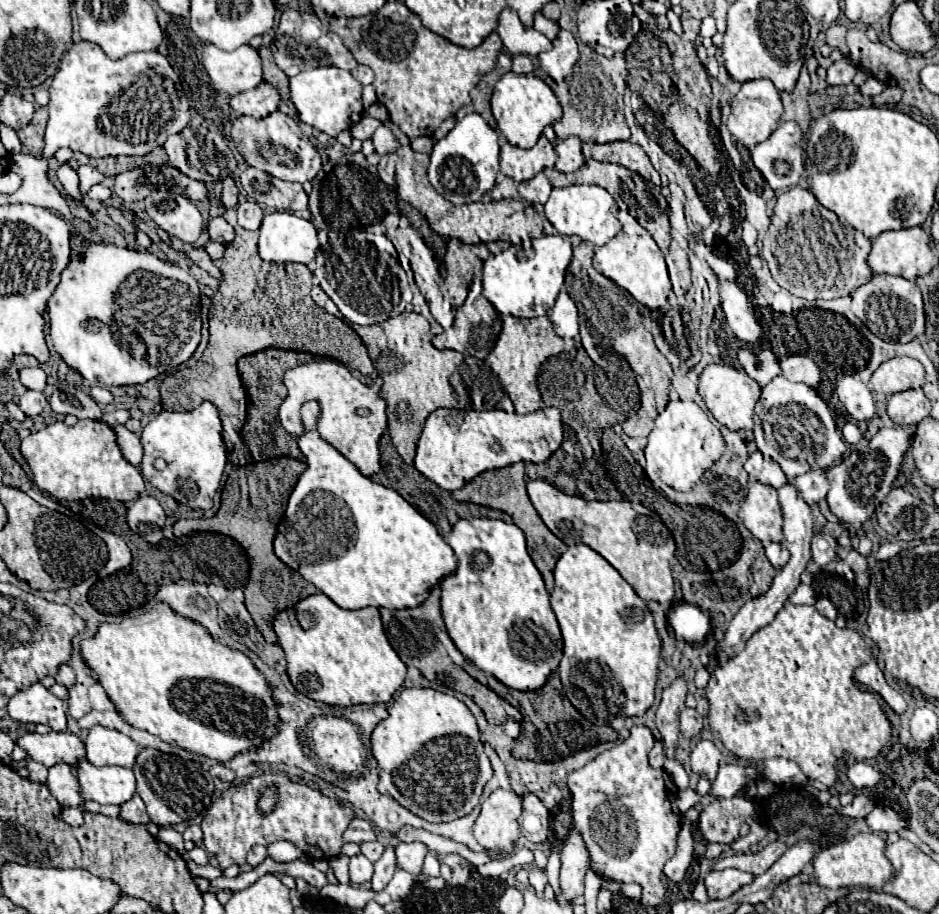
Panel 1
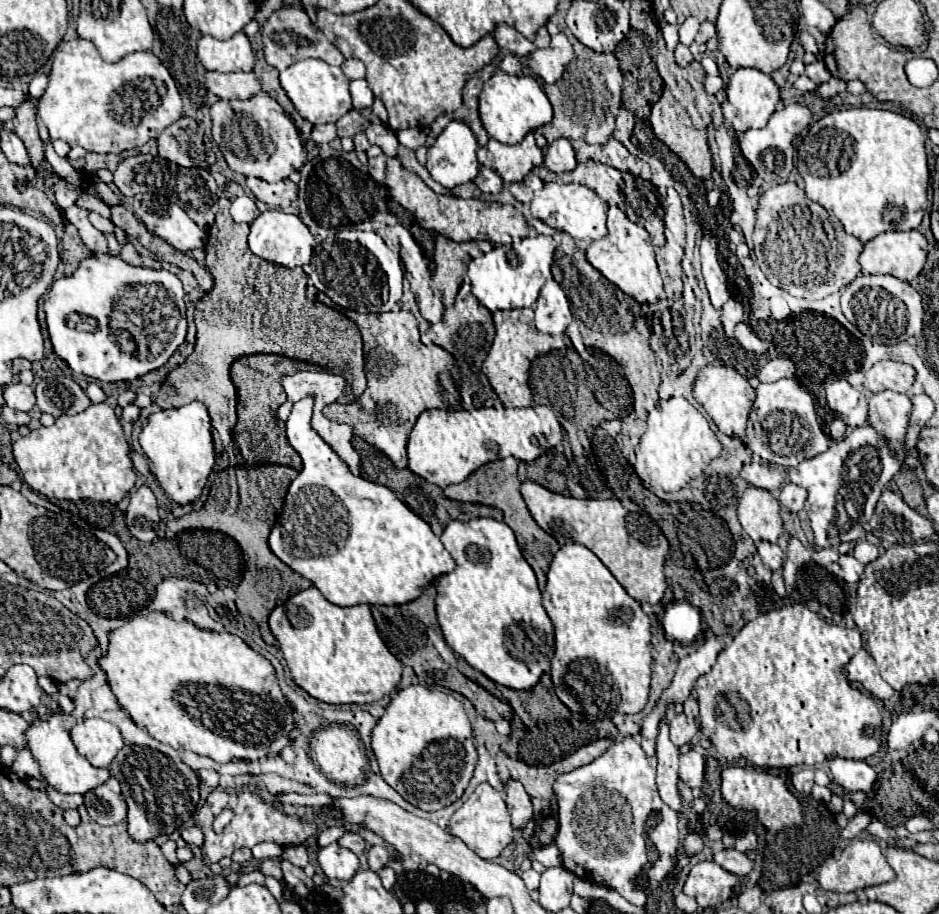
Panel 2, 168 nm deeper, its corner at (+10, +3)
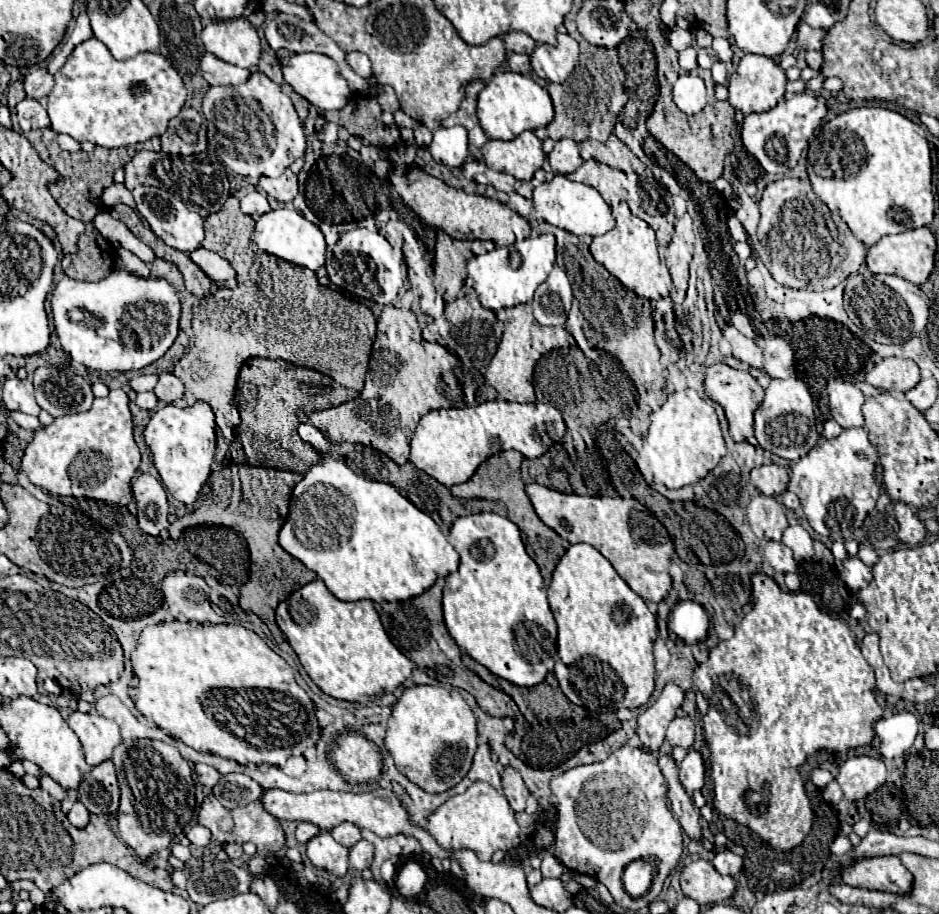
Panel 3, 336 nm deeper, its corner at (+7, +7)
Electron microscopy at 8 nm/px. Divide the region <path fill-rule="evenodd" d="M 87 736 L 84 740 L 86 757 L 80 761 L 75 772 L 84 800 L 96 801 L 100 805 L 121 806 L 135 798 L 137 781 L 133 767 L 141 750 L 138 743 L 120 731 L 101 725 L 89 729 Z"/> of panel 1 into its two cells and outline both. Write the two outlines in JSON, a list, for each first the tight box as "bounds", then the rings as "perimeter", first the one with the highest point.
[{"bounds":[84,725,141,768],"perimeter":[[[101,725],[89,729],[84,740],[85,759],[95,767],[119,766],[133,768],[141,747],[130,737]]]},{"bounds":[75,758,137,806],"perimeter":[[[84,758],[75,773],[85,801],[121,806],[135,798],[137,794],[137,781],[133,768],[95,767]]]}]

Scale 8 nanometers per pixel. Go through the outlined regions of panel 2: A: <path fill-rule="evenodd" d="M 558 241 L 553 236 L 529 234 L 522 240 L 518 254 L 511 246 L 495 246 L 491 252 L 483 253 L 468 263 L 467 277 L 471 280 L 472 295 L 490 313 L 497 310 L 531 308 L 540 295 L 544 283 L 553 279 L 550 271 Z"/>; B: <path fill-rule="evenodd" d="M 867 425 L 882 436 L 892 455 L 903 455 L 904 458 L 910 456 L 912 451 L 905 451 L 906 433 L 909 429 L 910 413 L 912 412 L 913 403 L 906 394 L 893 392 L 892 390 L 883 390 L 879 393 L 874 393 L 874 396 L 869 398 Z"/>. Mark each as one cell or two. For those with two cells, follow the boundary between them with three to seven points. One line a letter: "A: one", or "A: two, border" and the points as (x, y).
A: one
B: one

